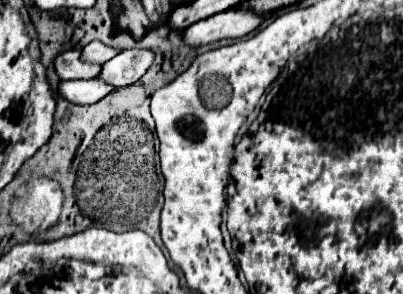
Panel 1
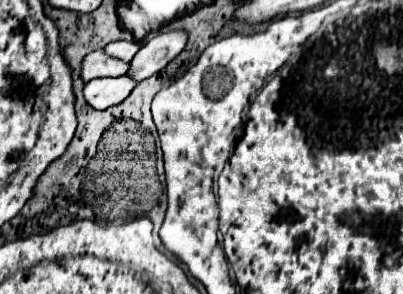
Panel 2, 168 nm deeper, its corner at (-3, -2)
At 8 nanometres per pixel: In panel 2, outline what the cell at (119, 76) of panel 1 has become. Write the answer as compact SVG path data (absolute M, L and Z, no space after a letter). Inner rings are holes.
M184 30L156 34L134 56L134 60L130 62L128 76L140 82L140 80L160 72L162 68L166 68L168 62L172 62L184 50L186 42L188 42L188 34Z

